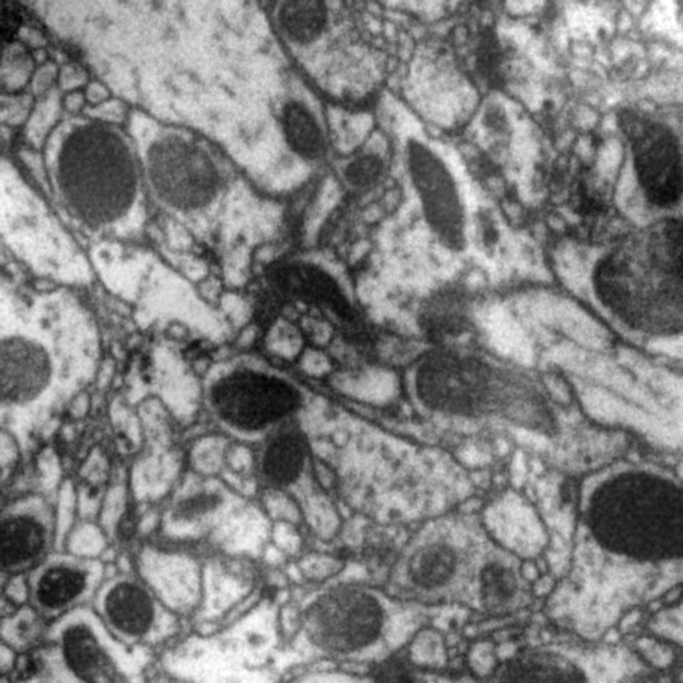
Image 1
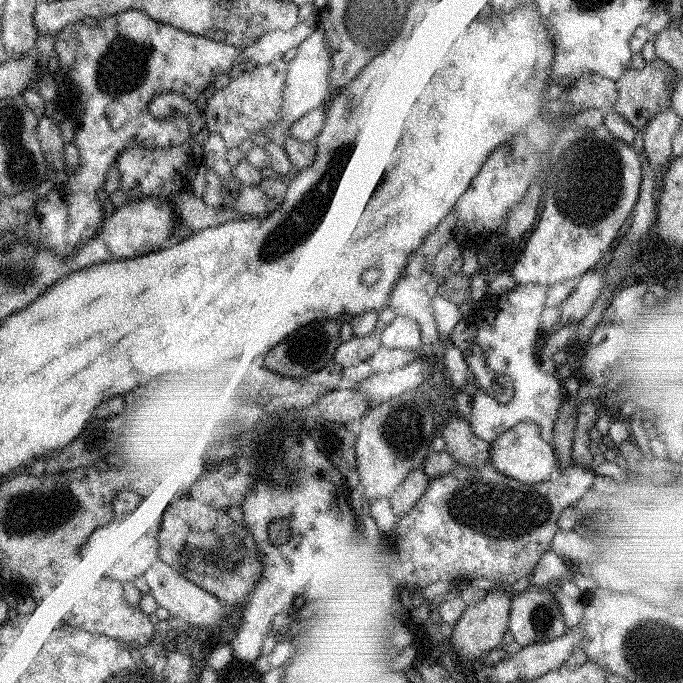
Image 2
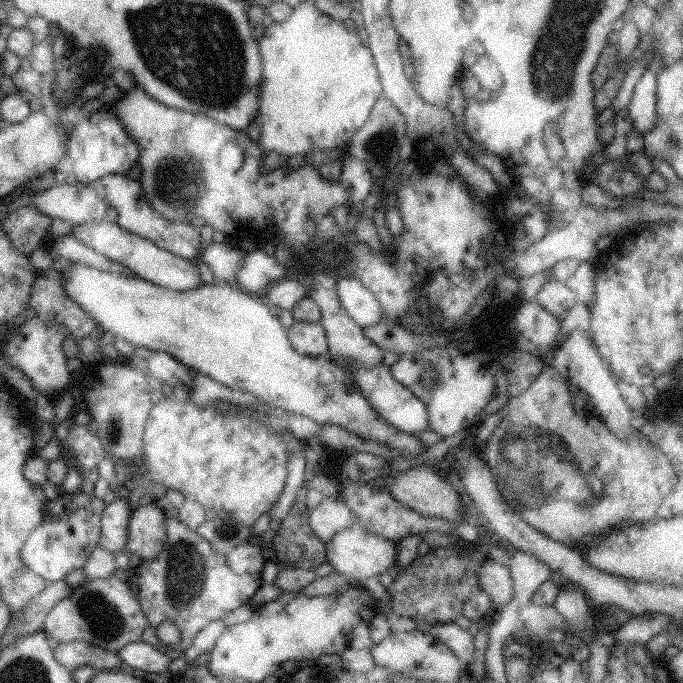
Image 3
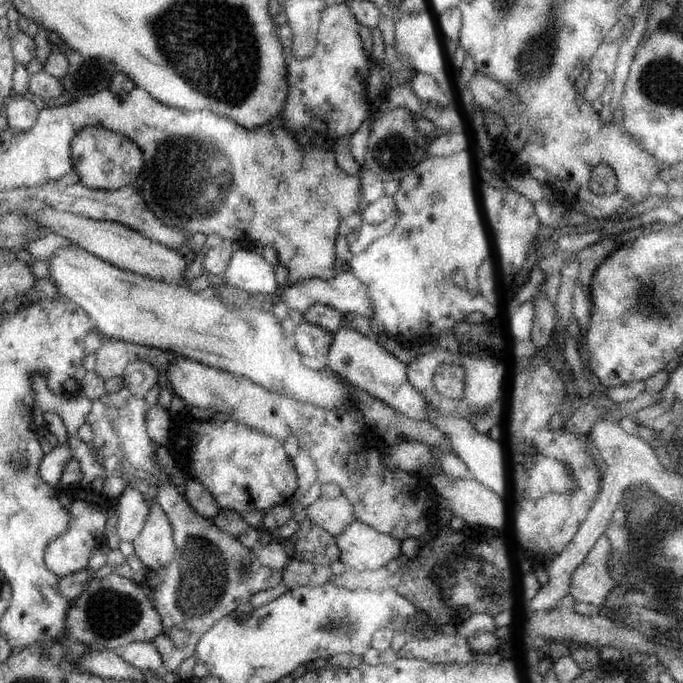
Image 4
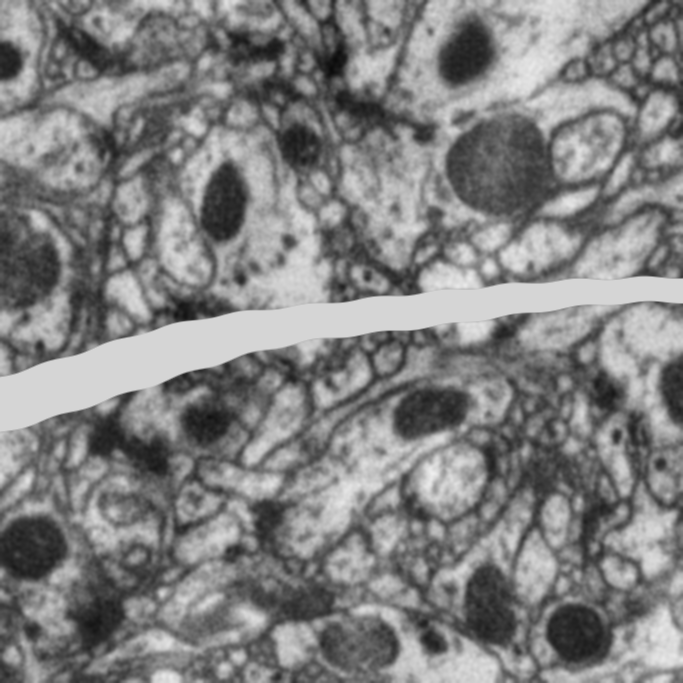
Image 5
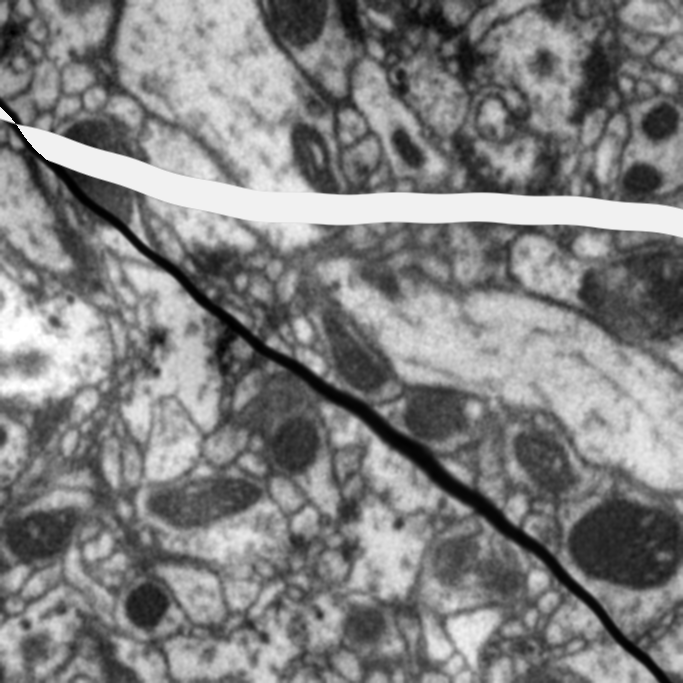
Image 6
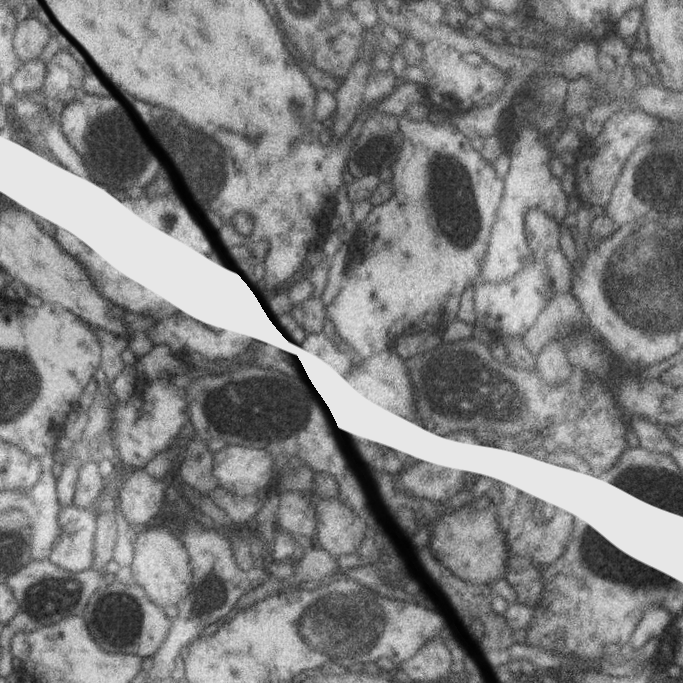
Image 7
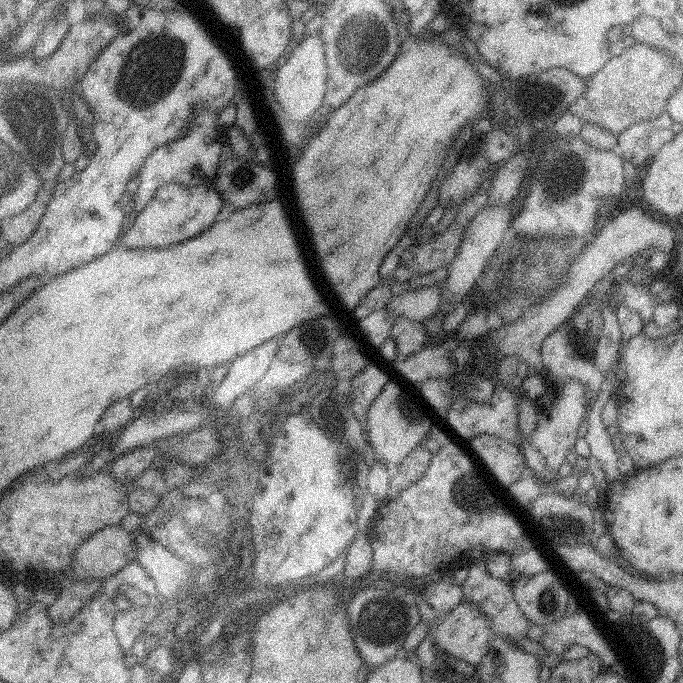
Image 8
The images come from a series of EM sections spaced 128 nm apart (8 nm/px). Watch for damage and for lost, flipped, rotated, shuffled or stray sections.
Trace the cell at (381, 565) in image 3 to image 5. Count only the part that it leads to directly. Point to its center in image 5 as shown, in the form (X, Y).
(351, 562)

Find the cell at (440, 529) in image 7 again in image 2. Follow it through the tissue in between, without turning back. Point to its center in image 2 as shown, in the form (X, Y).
(126, 558)

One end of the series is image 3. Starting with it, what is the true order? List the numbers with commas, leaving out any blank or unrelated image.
3, 4, 5, 7, 1, 6, 2, 8

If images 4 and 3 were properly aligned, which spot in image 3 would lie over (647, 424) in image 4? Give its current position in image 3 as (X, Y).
(660, 422)

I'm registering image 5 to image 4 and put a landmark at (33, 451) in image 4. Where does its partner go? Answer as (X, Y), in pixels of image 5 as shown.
(655, 464)

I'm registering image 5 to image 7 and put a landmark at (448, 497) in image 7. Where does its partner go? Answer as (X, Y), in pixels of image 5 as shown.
(212, 499)

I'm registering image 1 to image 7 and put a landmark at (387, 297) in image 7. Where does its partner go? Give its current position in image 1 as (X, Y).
(387, 308)

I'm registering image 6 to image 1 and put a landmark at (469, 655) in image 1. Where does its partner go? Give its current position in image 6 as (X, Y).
(473, 669)

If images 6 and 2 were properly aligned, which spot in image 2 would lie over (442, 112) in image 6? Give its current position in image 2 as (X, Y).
(228, 110)

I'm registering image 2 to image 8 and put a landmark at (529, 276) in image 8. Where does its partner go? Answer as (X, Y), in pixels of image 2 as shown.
(554, 280)

